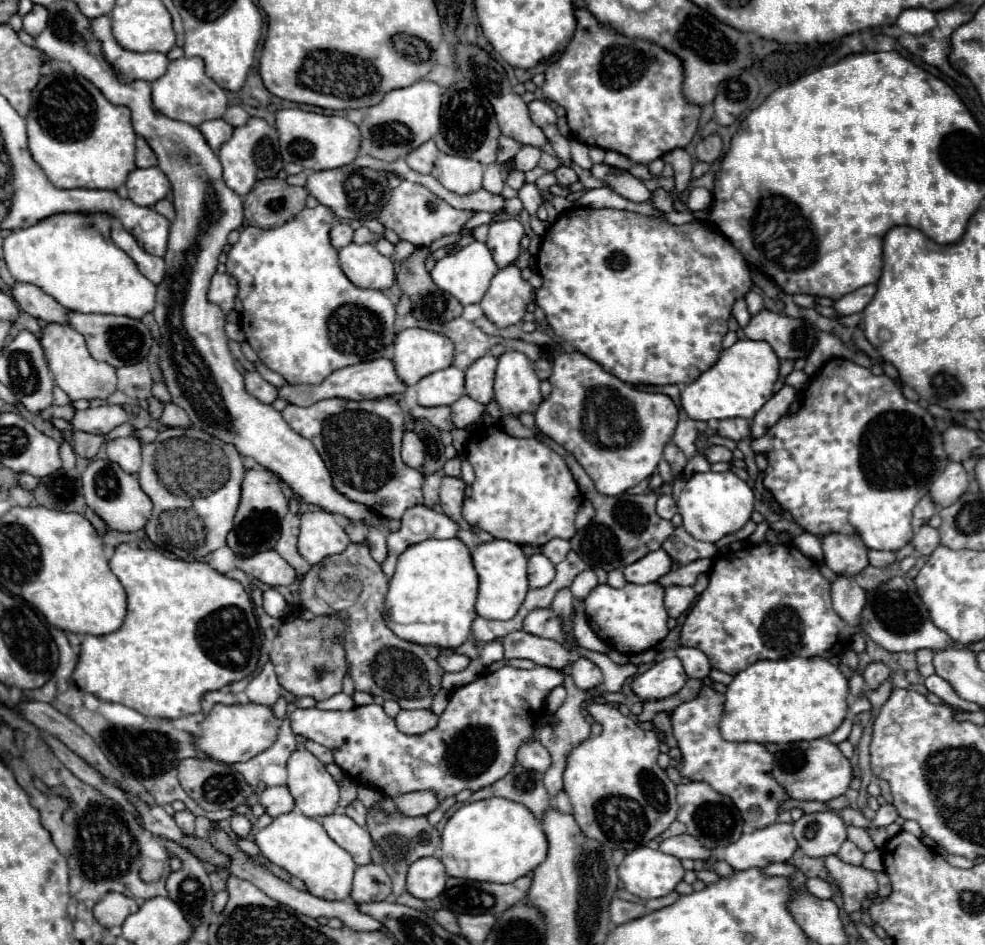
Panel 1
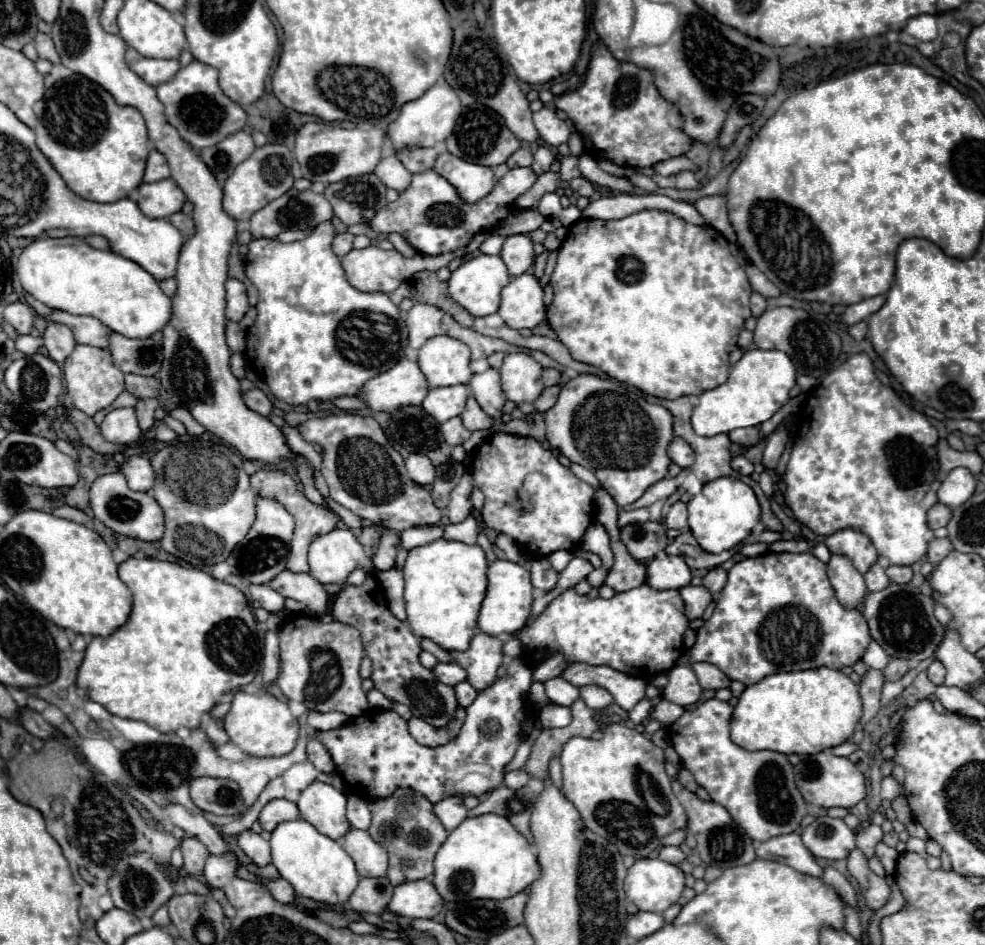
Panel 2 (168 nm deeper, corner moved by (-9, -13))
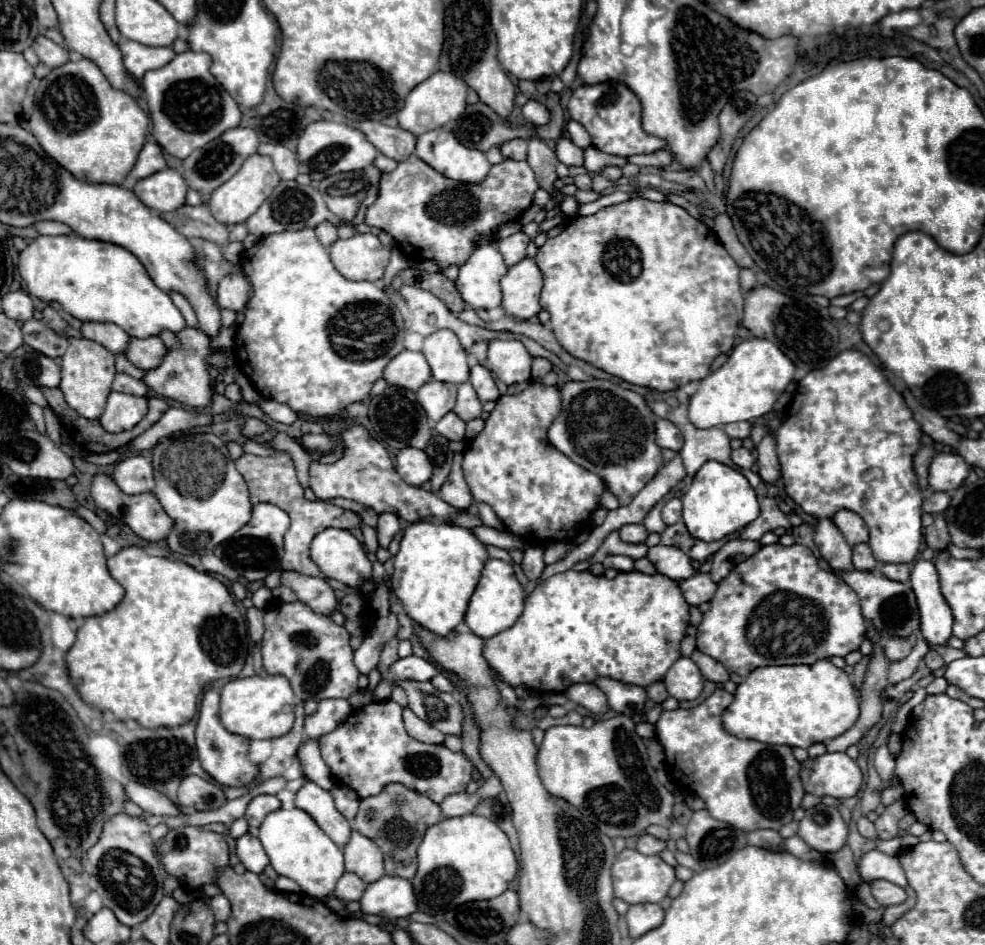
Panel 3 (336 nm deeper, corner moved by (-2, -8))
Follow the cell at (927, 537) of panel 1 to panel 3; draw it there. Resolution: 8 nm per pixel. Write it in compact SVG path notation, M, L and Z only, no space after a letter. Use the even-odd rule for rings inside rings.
M937 515L935 521L925 529L925 543L927 543L927 547L931 547L933 551L943 551L943 549L947 549L947 545L951 543L943 515Z

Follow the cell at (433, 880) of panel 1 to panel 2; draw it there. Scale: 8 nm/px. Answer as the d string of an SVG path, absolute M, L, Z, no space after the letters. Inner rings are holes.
M430 880L404 882L394 888L388 912L408 918L434 918L442 910L442 898Z

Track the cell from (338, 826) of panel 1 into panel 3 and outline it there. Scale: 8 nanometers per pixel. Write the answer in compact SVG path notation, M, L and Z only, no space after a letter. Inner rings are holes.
M357 831L351 833L351 839L343 847L345 869L357 873L363 881L377 881L383 877L383 853L377 843Z

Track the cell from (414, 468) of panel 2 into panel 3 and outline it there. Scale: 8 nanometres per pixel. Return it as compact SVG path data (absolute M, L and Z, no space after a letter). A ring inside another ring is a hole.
M401 449L395 459L395 467L403 481L411 485L421 485L431 477L431 463L421 449Z

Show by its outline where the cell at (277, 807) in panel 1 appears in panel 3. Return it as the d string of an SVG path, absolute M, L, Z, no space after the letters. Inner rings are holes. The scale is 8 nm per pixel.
M257 795L249 803L245 819L251 827L259 827L265 821L265 817L277 809L281 809L281 801L275 795Z

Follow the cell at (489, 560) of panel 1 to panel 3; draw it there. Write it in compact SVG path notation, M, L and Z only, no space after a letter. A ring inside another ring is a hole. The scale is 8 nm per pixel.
M489 559L483 567L479 585L469 601L469 609L465 613L465 623L469 625L469 629L475 635L489 639L489 637L497 635L499 631L511 627L517 621L517 617L523 611L523 601L525 601L525 593L523 593L523 587L513 573L513 567L507 561Z

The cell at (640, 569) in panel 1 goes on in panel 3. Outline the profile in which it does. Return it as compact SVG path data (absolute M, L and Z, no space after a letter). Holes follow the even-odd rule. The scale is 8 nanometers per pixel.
M665 545L651 547L647 559L655 565L657 573L675 581L689 579L695 573L689 557L685 557L685 553L681 553L681 549L677 547L665 547Z

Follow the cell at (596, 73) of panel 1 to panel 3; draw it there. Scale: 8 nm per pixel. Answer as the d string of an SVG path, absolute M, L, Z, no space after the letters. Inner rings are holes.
M617 81L597 83L597 85L579 85L567 105L571 119L581 123L591 135L591 145L609 155L631 157L639 153L653 153L657 149L667 147L667 141L661 137L647 135L641 127L641 101L639 97L625 85Z

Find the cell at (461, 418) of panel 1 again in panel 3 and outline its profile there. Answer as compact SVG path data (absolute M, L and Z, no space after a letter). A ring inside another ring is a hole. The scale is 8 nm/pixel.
M461 383L459 391L457 391L457 405L453 409L463 421L471 421L475 417L481 417L483 413L483 405L477 399L475 389L471 387L471 383Z

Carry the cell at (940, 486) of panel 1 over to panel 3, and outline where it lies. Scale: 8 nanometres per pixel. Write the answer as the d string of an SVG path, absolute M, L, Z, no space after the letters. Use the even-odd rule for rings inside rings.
M937 453L933 465L929 467L929 487L933 491L951 493L967 477L969 465L957 453Z

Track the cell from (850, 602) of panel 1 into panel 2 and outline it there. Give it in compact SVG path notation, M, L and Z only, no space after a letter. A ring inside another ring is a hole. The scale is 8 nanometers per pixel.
M832 554L828 562L828 578L830 578L832 588L836 590L838 600L844 606L856 608L862 604L868 588L864 584L864 576L854 568L850 558Z

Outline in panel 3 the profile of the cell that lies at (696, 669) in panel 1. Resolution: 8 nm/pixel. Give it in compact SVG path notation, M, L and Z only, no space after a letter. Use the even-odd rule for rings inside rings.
M693 651L691 655L693 663L699 667L701 675L705 681L713 681L713 683L725 683L729 679L729 673L725 671L725 667L719 661L713 661L713 657L701 653L701 651Z

